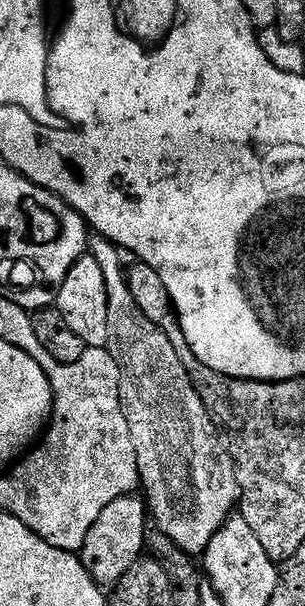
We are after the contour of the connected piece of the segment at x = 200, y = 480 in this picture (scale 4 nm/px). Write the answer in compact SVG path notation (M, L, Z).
M97 236L91 242L91 256L99 264L99 268L103 268L103 280L107 280L107 340L109 341L107 349L121 373L121 407L127 416L127 428L131 428L131 440L135 444L137 467L141 473L139 486L142 491L145 489L143 498L147 503L148 513L151 515L152 521L153 518L157 521L154 522L156 529L161 530L167 536L171 536L171 540L175 540L175 544L179 544L179 548L184 550L186 554L190 556L204 555L207 544L215 536L215 532L219 532L222 524L234 513L239 502L237 473L233 467L233 461L222 435L213 422L213 417L210 416L208 408L205 407L205 399L199 396L198 386L191 384L191 376L187 374L187 368L183 368L183 360L179 360L178 354L175 353L175 347L171 345L171 340L167 340L165 333L155 324L151 324L151 320L147 320L147 316L143 316L143 308L139 308L139 304L135 304L135 296L131 296L126 267L124 265L121 267L122 251L105 238Z

